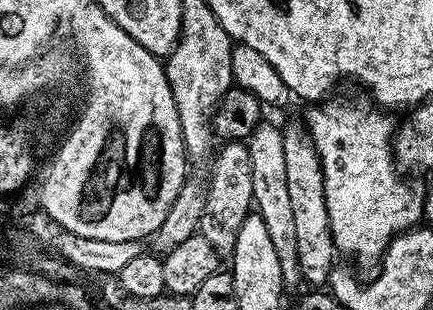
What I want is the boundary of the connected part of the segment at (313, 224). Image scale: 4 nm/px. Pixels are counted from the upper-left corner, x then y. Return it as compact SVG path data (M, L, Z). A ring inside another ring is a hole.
M300 121L293 122L282 129L283 148L287 156L287 196L291 200L291 209L295 215L295 233L299 239L299 268L301 277L313 288L321 288L328 283L335 269L333 257L339 251L327 216L327 196L323 192L323 168L321 157L317 155L315 144L309 131Z

